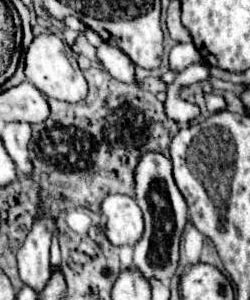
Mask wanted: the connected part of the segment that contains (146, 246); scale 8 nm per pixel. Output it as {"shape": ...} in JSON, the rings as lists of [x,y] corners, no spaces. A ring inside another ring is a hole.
{"shape":[[[153,151],[143,153],[135,167],[135,195],[137,195],[137,205],[141,207],[145,217],[145,233],[135,243],[133,265],[145,275],[145,279],[157,277],[167,283],[177,269],[179,237],[187,221],[187,203],[173,181],[171,159]]]}

